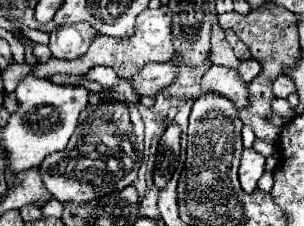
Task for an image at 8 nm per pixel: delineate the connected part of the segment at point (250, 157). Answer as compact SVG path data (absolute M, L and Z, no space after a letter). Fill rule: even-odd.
M252 148L244 150L242 152L242 160L240 160L240 172L238 172L242 190L244 192L252 192L262 174L264 174L264 156L254 152Z

